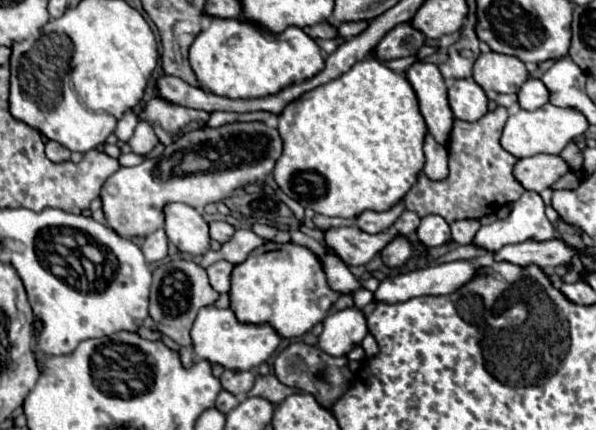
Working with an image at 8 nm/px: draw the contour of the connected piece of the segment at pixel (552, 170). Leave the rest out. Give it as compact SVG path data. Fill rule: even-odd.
M549 154L521 158L513 168L513 176L517 178L517 182L525 190L533 190L533 192L541 192L549 188L565 172L569 172L567 164L559 156L549 156Z

